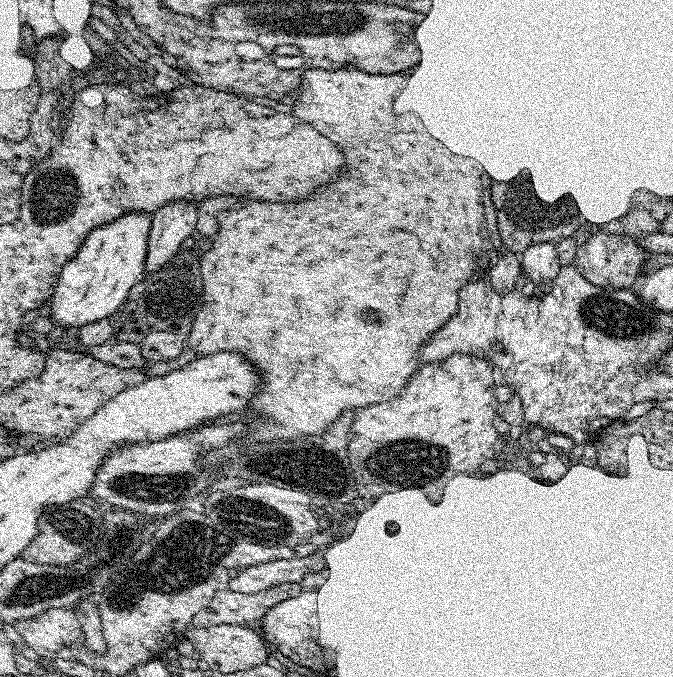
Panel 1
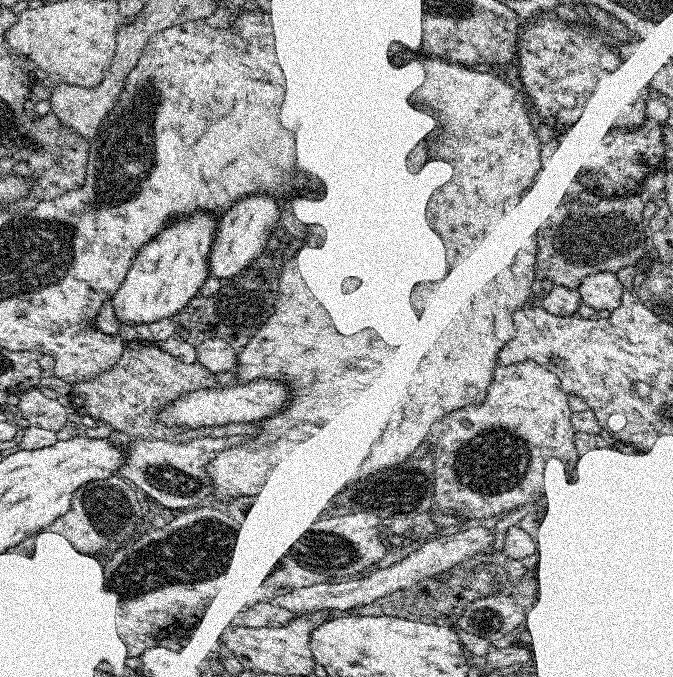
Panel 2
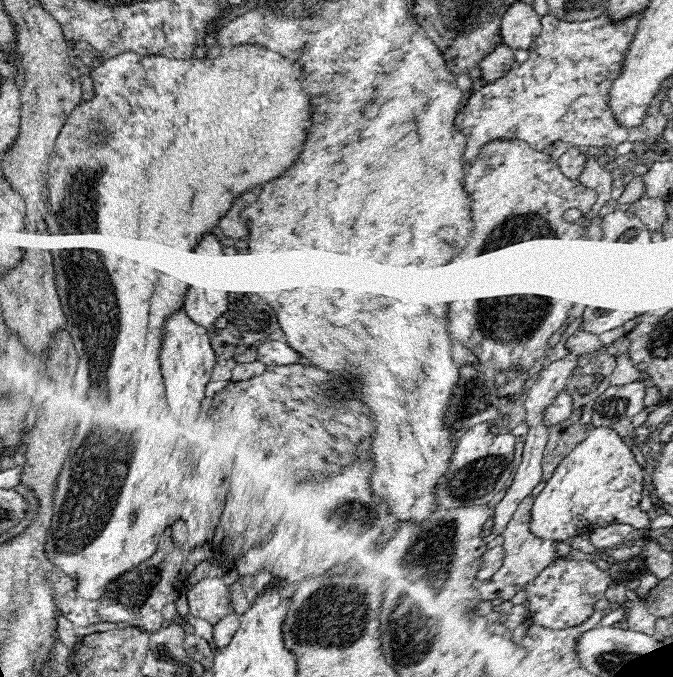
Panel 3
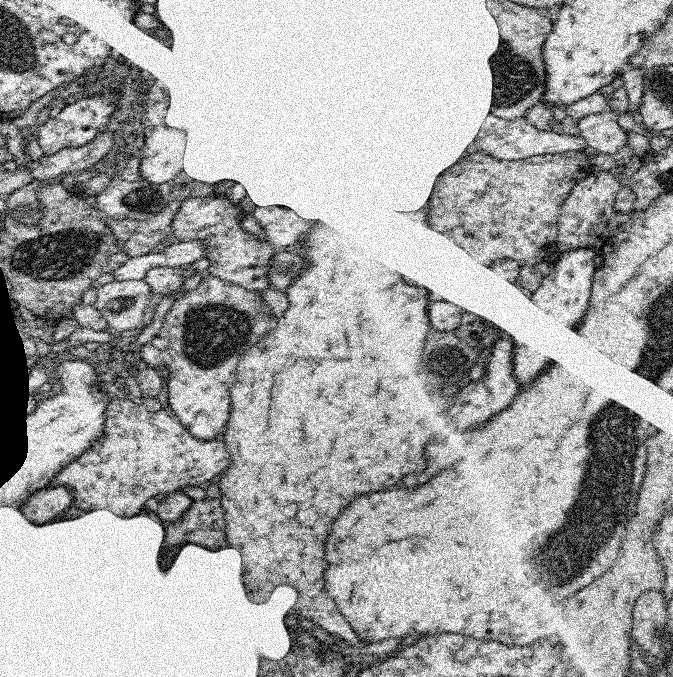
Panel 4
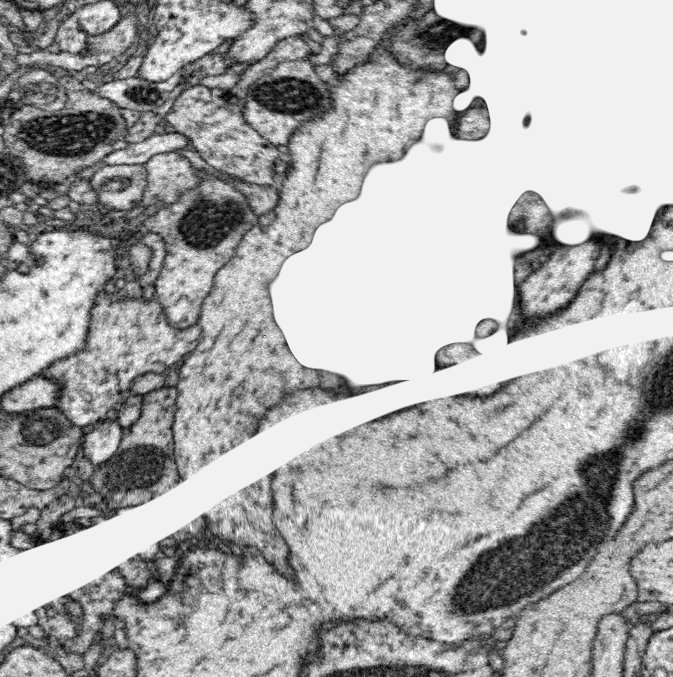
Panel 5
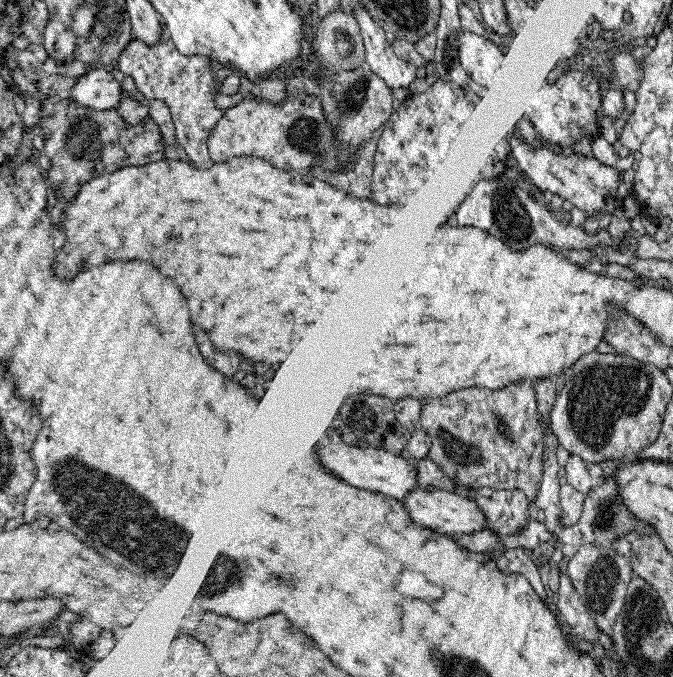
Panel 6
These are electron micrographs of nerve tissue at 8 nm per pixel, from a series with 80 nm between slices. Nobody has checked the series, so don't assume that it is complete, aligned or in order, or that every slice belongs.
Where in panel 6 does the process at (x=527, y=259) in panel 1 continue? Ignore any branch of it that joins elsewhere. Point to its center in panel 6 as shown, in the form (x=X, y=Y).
(x=95, y=90)

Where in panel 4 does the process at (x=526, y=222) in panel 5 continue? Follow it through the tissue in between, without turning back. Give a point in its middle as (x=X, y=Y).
(x=487, y=208)

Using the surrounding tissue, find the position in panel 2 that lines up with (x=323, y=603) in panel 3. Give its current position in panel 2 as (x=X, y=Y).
(x=115, y=496)

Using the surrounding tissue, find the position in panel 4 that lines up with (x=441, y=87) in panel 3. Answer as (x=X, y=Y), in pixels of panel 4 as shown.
(x=236, y=503)

